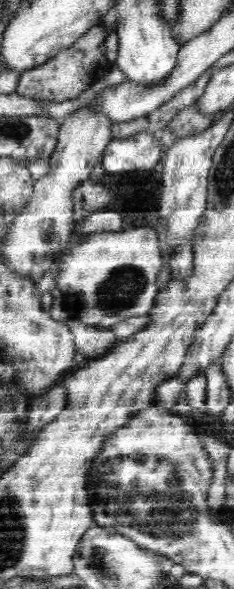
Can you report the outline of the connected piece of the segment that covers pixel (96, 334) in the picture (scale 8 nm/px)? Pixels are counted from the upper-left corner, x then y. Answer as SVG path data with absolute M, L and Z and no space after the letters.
M71 318L65 323L73 334L76 348L88 359L104 355L119 340L110 328L91 327Z

